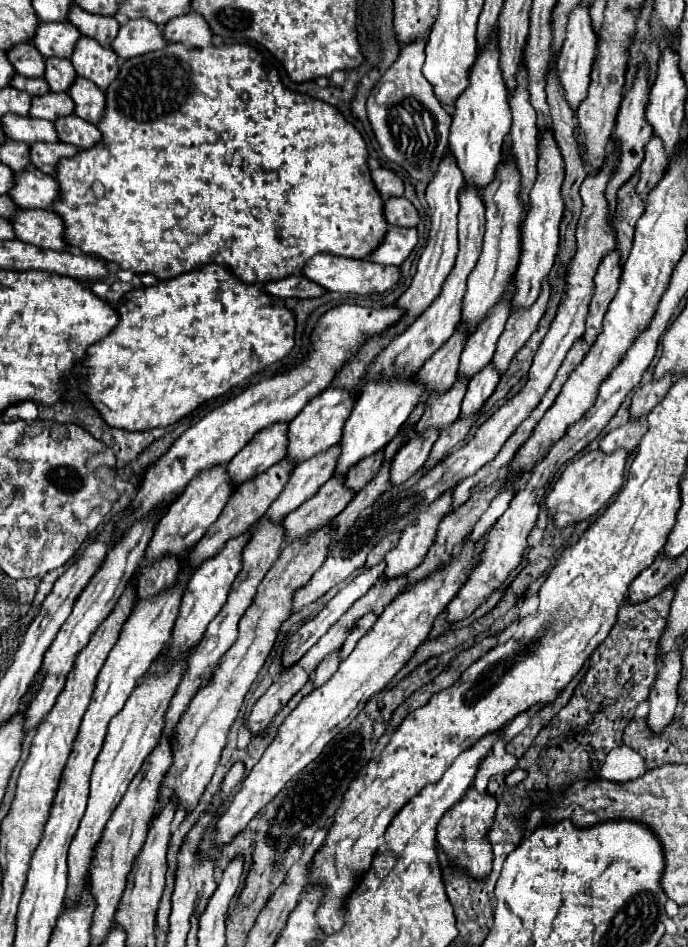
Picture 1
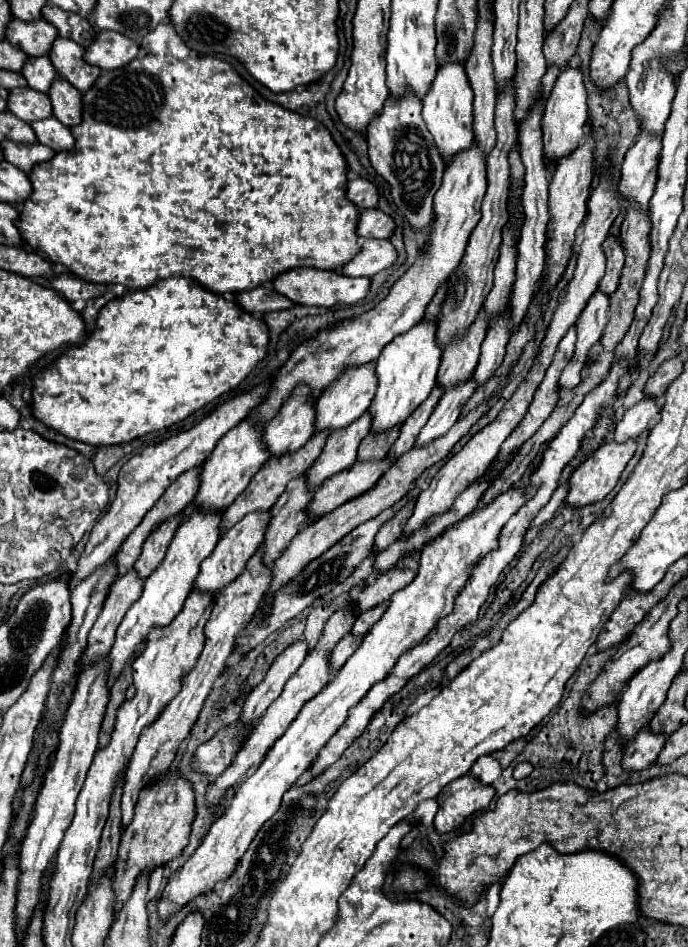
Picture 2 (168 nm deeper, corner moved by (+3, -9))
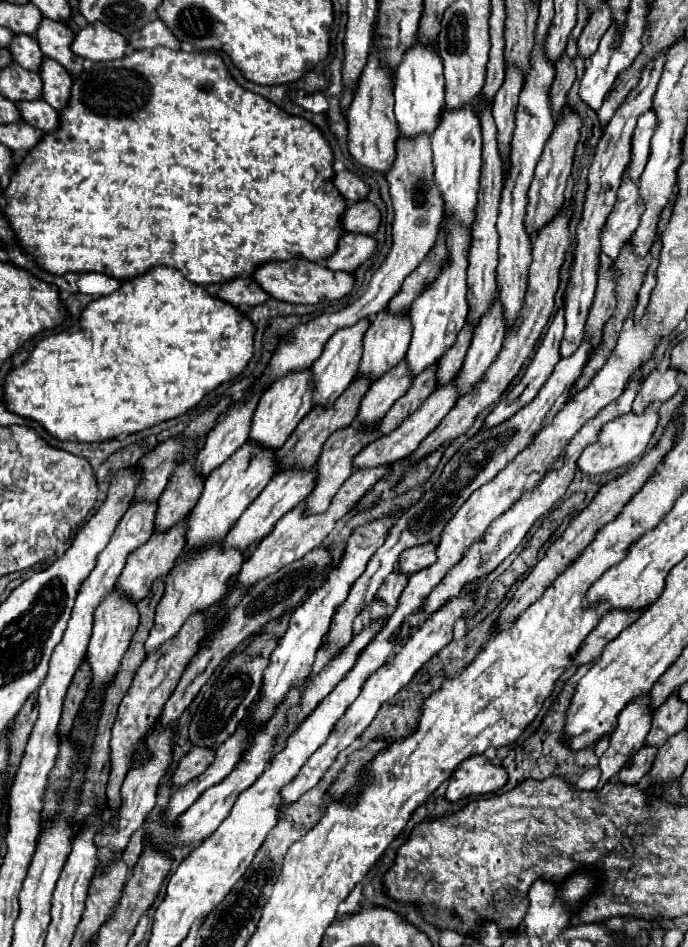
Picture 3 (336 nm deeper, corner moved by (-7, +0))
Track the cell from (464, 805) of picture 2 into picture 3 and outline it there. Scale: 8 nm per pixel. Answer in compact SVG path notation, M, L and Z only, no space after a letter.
M478 754L466 758L450 776L446 790L446 800L456 802L464 796L480 796L484 792L500 790L508 780L508 774L502 766L492 764L486 756Z

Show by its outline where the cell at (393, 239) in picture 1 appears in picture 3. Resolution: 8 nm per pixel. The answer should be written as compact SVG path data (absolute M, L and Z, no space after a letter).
M344 234L338 242L336 252L326 260L330 270L352 272L362 262L366 262L376 250L376 240L366 234Z

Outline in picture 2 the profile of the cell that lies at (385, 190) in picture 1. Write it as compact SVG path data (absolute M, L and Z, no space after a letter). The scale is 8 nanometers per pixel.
M354 179L348 183L348 199L354 201L360 209L366 209L366 207L376 207L378 205L378 199L380 199L380 193L378 193L378 187L368 181L368 179Z

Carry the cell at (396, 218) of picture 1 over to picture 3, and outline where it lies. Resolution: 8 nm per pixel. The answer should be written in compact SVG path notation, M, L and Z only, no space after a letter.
M362 200L362 202L356 202L350 208L346 208L340 222L342 222L344 232L374 234L380 224L380 212L374 204L370 204L368 200Z

